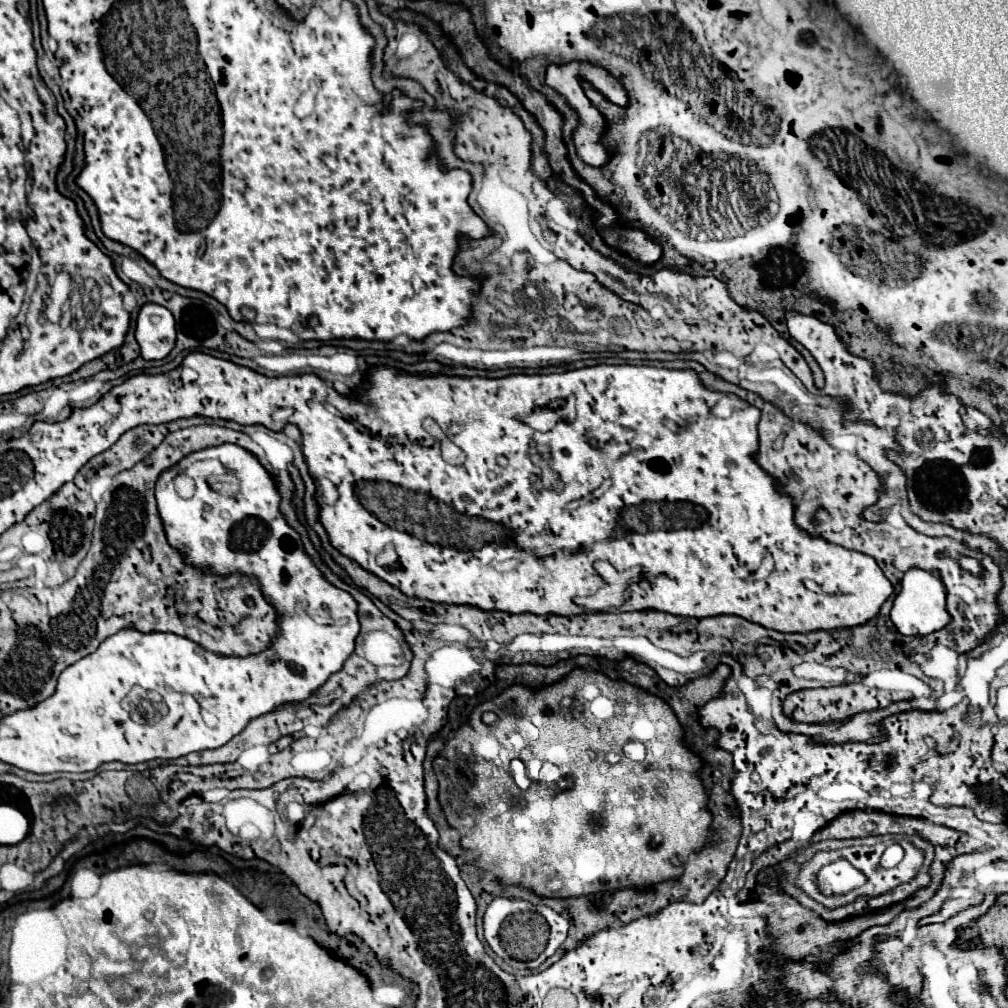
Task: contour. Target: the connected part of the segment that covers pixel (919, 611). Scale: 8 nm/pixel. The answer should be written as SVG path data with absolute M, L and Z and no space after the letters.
M911 568L905 572L901 584L903 584L903 588L895 596L891 620L903 636L927 636L931 632L943 630L953 620L945 606L945 598L947 598L945 586L937 574L921 570L921 568Z

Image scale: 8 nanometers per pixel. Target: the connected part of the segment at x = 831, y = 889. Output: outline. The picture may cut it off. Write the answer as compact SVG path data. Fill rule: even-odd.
M839 858L827 866L823 866L817 876L815 884L821 894L825 896L837 896L837 894L847 894L867 882L867 876L851 866L845 858Z

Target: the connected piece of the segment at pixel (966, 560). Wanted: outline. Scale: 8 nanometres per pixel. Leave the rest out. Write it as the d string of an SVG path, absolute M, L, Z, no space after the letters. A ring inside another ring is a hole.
M959 554L955 560L957 560L957 564L959 564L965 572L969 572L969 574L973 574L973 576L983 576L983 574L985 574L985 568L981 566L981 562L979 562L977 558Z

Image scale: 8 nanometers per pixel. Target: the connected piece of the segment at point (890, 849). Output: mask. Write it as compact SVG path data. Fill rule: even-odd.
M891 844L891 846L887 846L887 850L881 856L881 866L883 868L893 868L903 860L903 856L905 856L905 850L899 844Z

